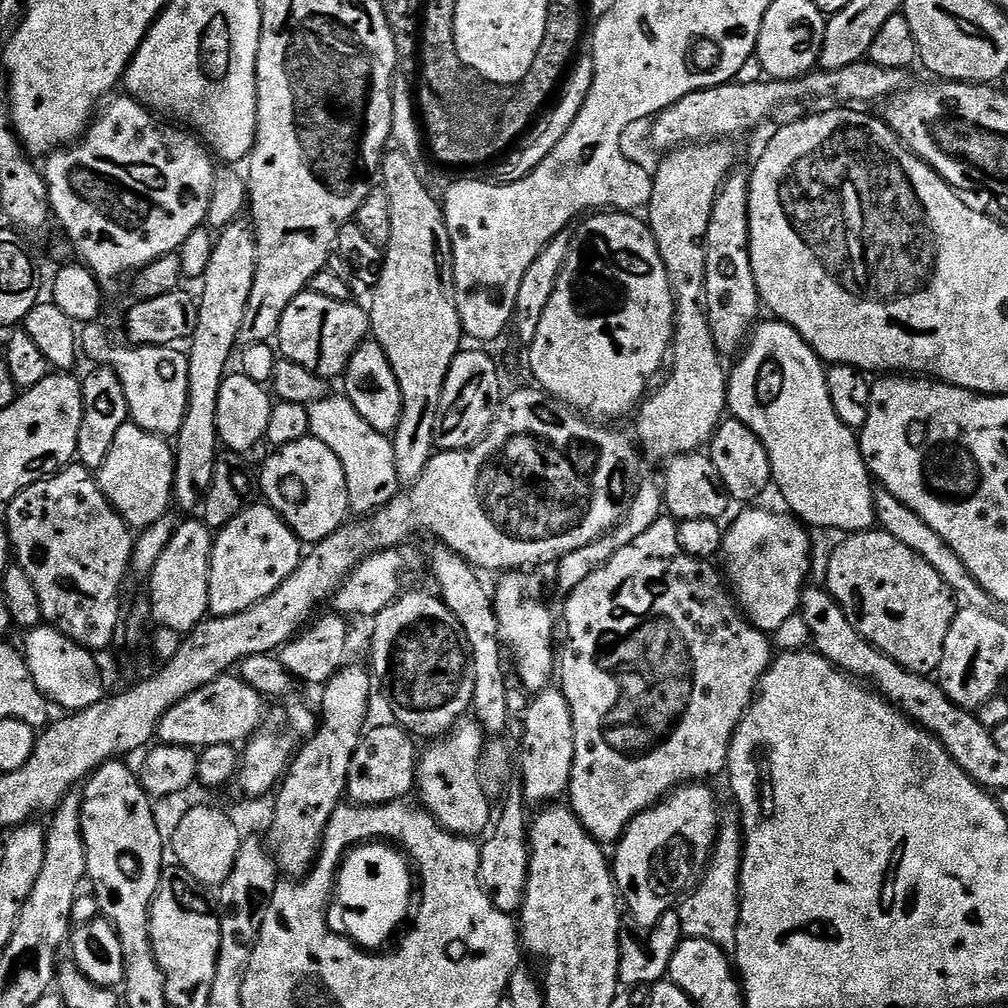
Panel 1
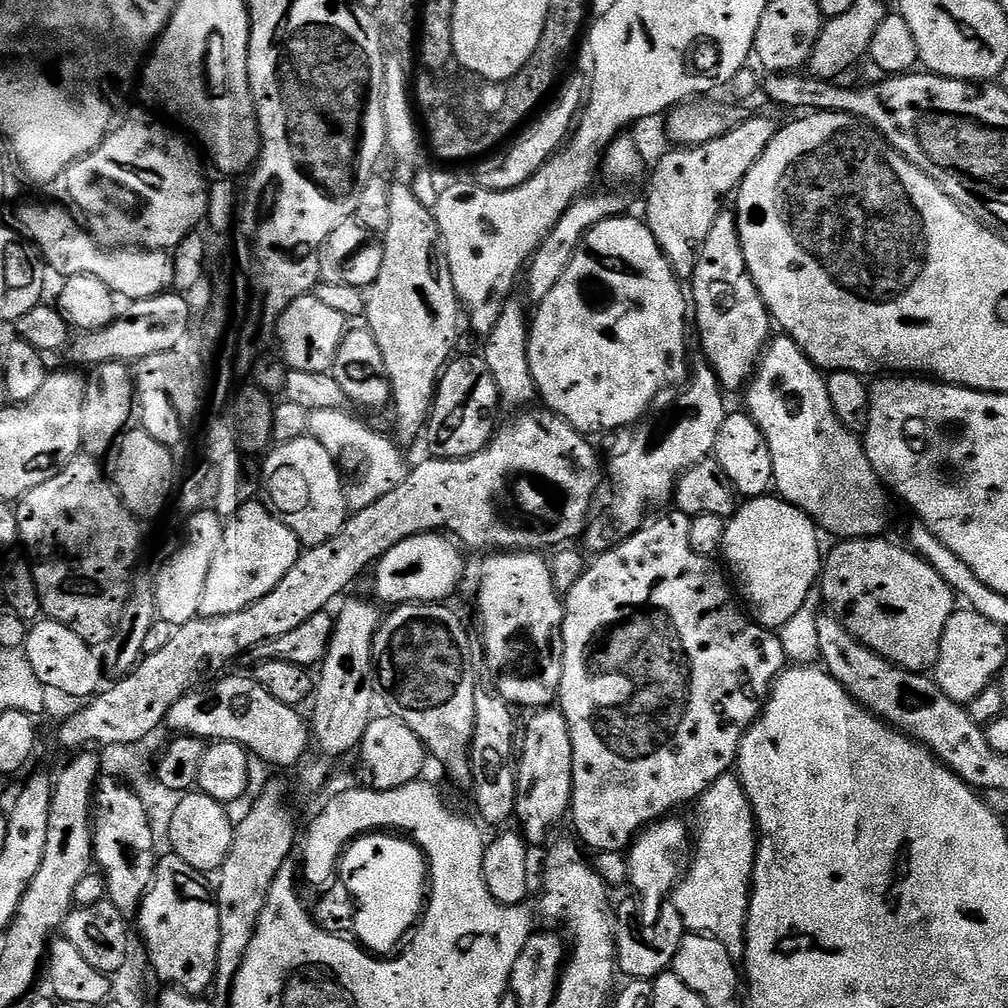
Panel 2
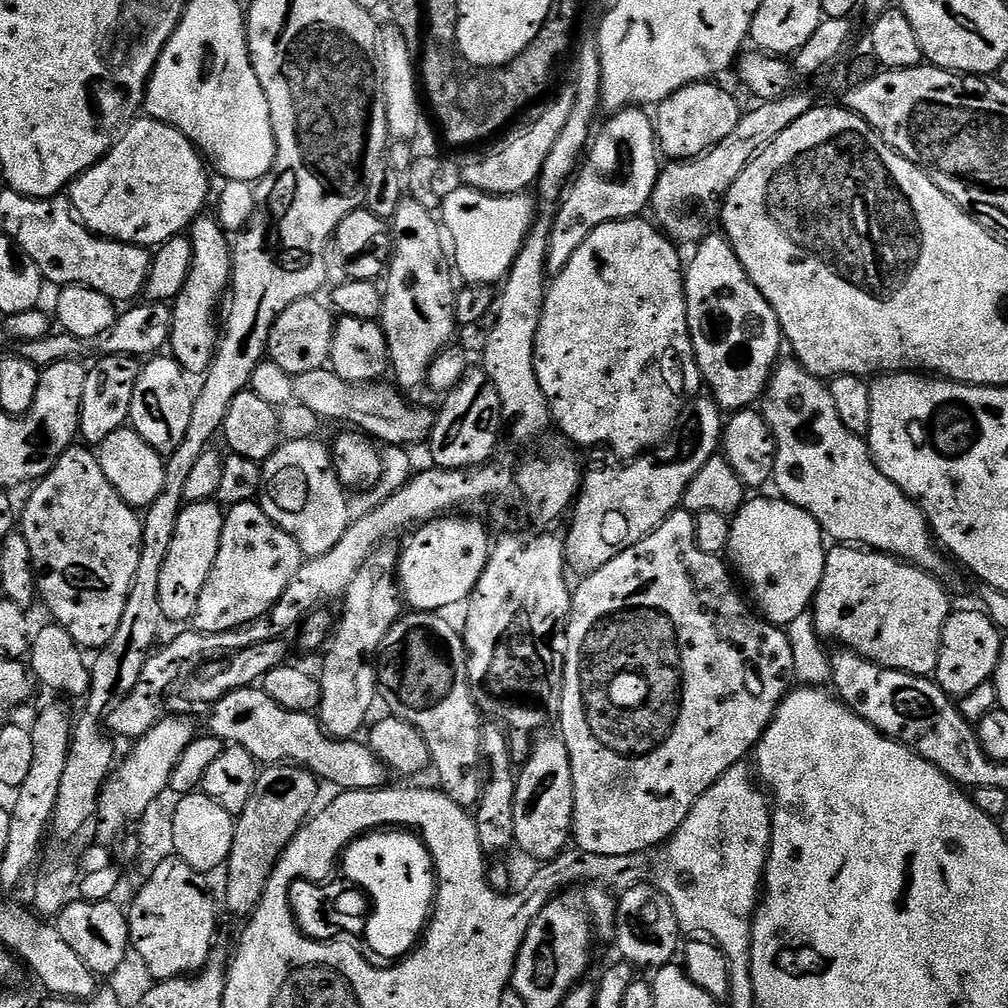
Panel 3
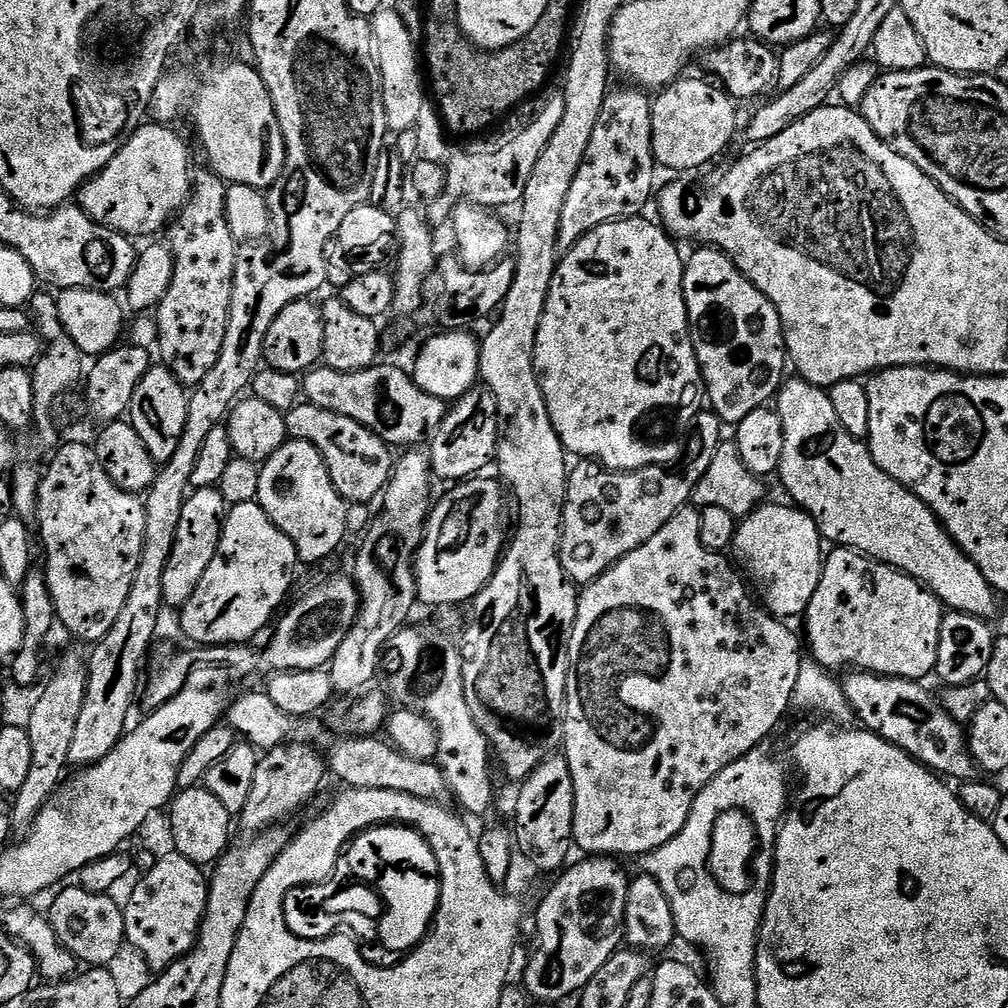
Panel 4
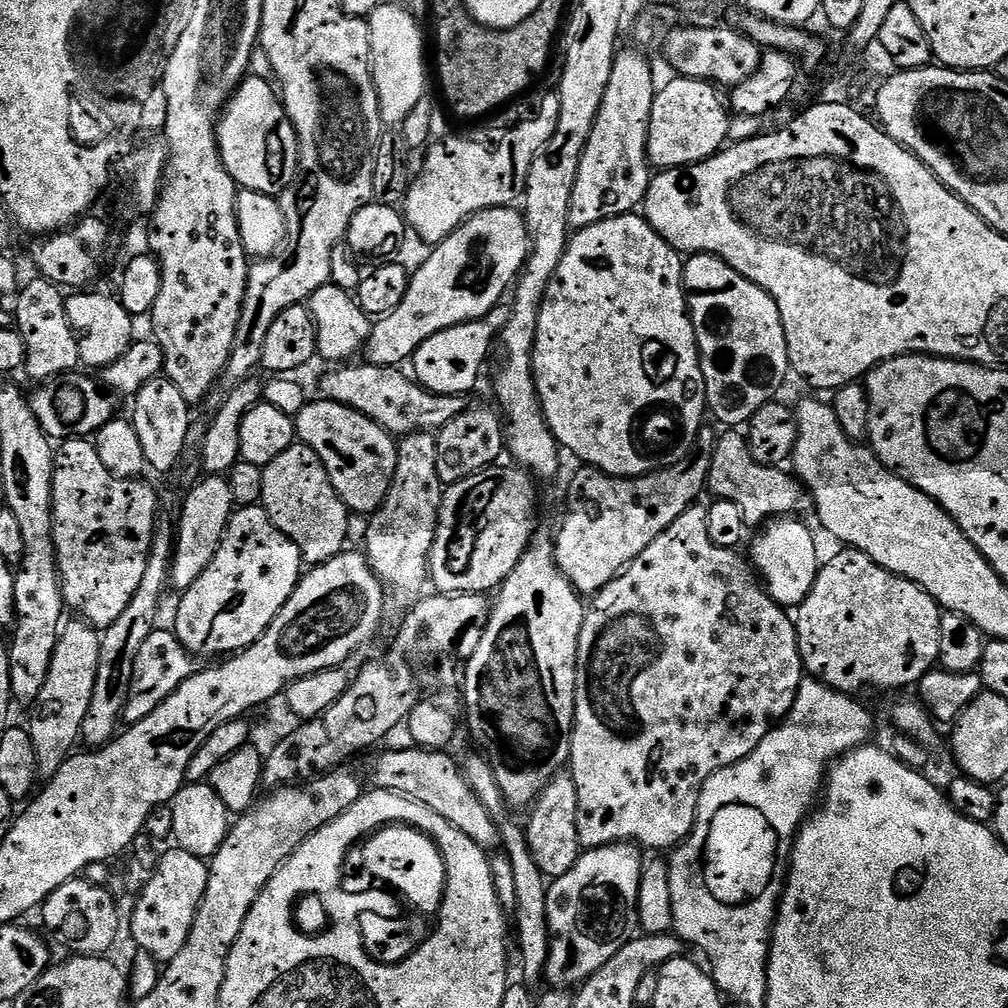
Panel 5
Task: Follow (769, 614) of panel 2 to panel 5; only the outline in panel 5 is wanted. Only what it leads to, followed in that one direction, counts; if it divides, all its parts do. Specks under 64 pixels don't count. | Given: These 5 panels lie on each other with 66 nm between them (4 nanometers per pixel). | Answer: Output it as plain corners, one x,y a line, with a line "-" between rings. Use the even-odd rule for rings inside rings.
776,518
751,537
750,563
758,573
775,604
785,610
795,609
810,594
816,581
816,540
812,532
797,518

